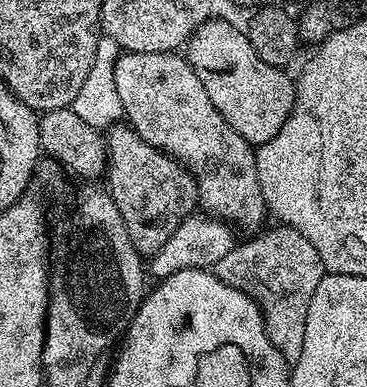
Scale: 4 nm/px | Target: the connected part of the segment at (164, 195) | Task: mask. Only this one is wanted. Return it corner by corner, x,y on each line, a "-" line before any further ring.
128,123
112,125
105,142
108,148
109,197
115,206
119,206
119,214
123,214
123,222
135,250
142,257
152,258
165,245
167,238
175,234
185,217
194,215
199,204
195,178
176,158
143,142
143,138
139,138
137,131

